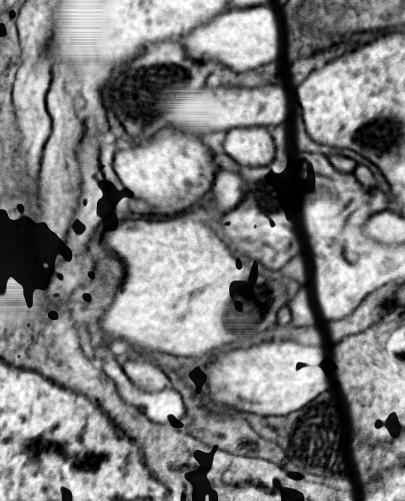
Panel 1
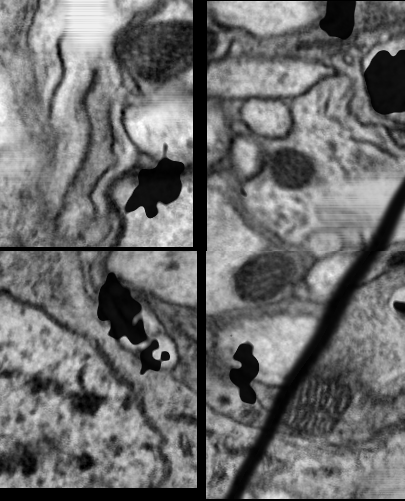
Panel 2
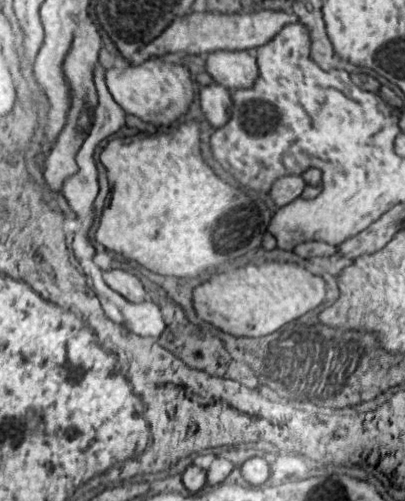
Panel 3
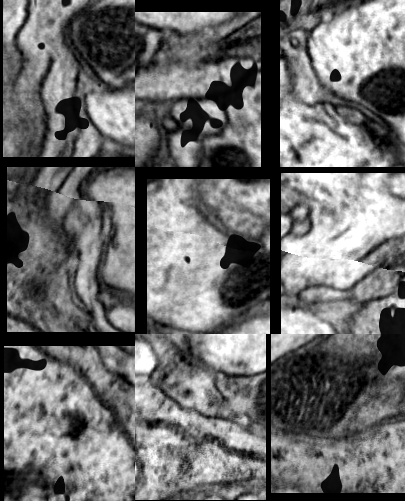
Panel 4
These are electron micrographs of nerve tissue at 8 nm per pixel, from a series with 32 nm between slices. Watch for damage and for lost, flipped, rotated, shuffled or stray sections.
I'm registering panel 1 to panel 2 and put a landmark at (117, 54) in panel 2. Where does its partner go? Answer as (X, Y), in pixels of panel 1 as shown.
(102, 101)

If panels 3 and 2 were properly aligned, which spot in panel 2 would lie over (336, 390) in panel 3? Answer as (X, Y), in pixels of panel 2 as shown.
(328, 424)

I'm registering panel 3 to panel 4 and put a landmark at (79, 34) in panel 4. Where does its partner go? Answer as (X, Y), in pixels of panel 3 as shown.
(101, 10)

